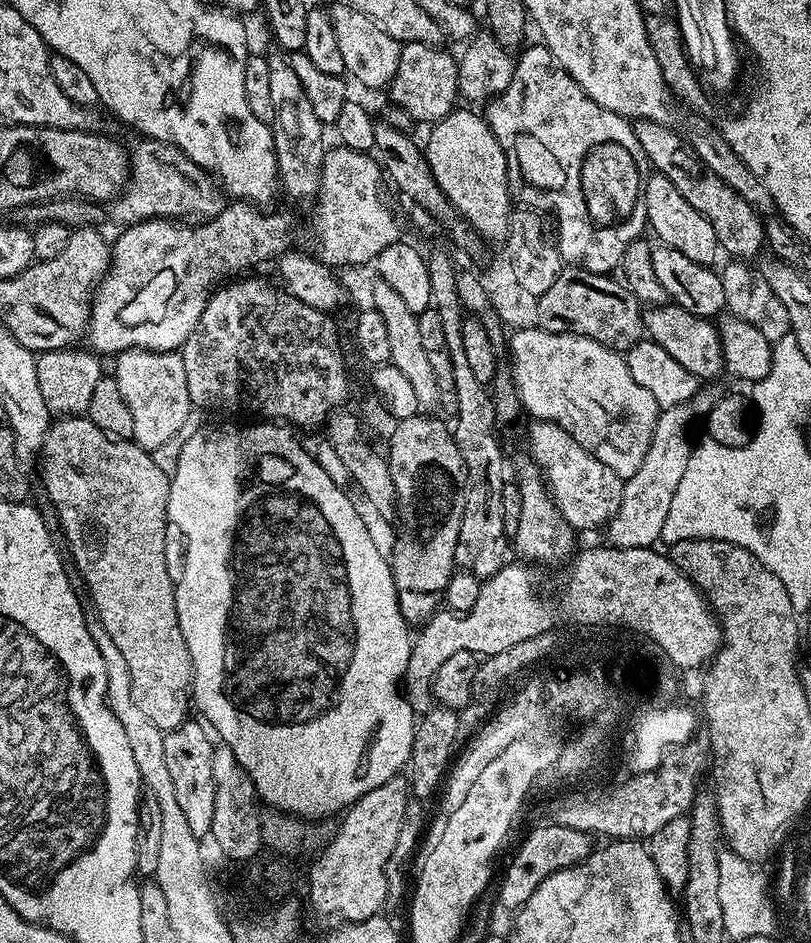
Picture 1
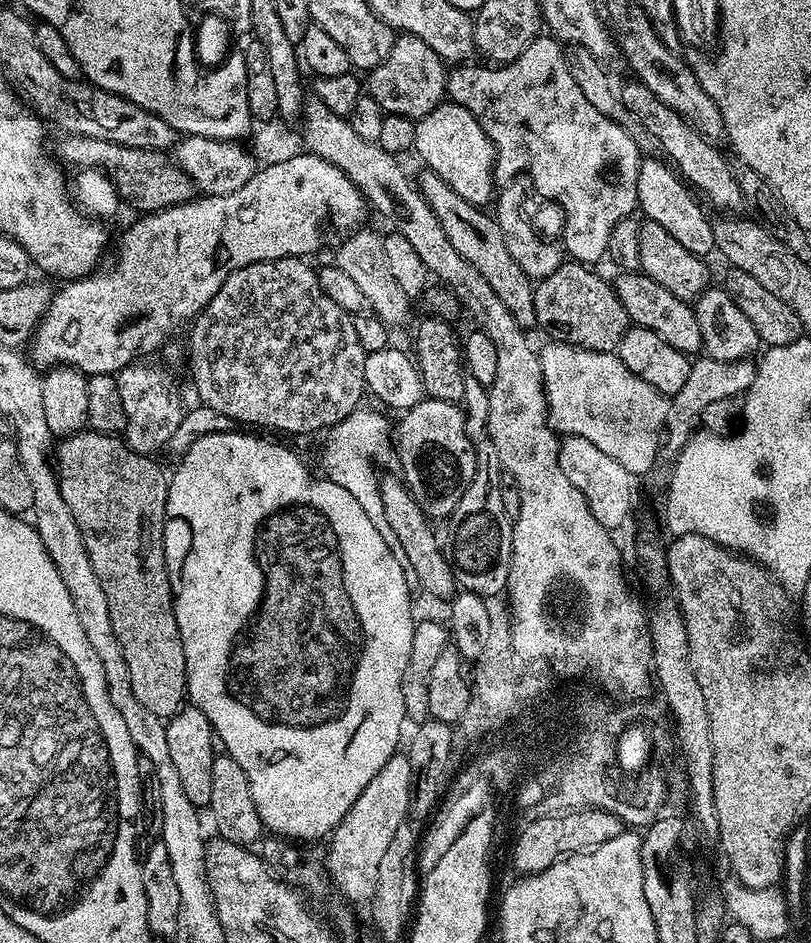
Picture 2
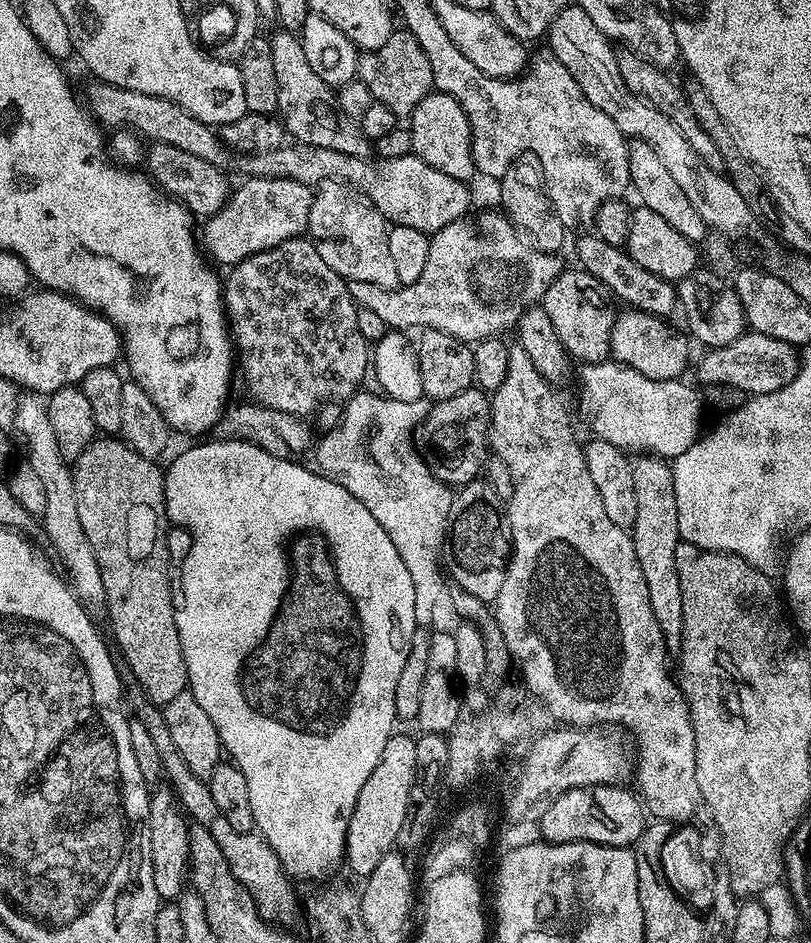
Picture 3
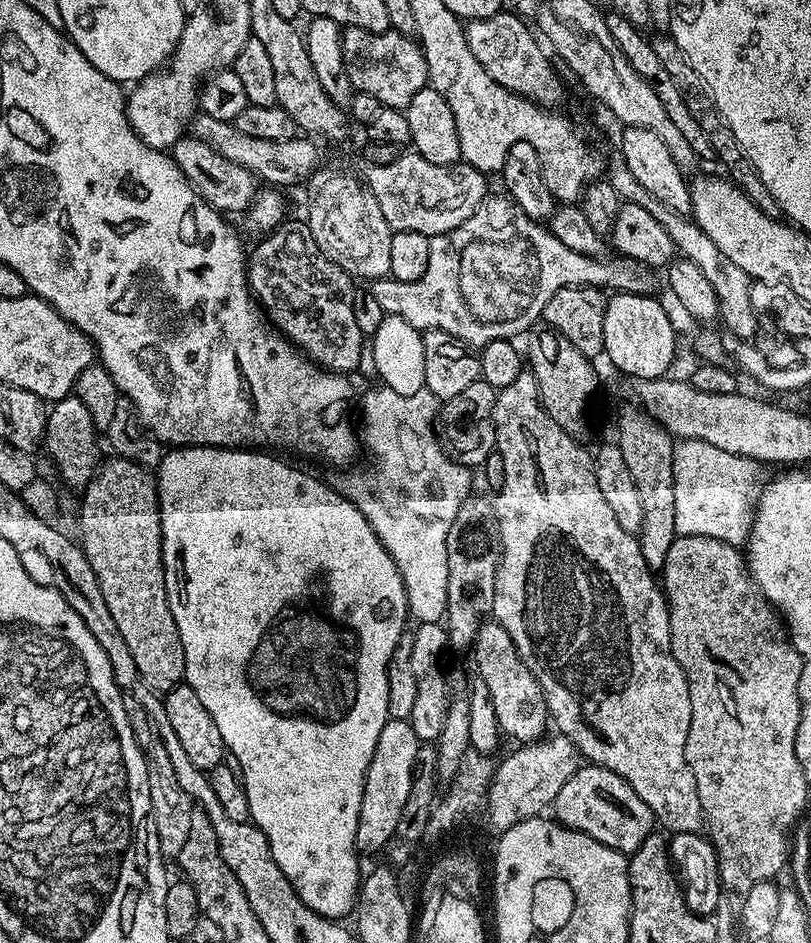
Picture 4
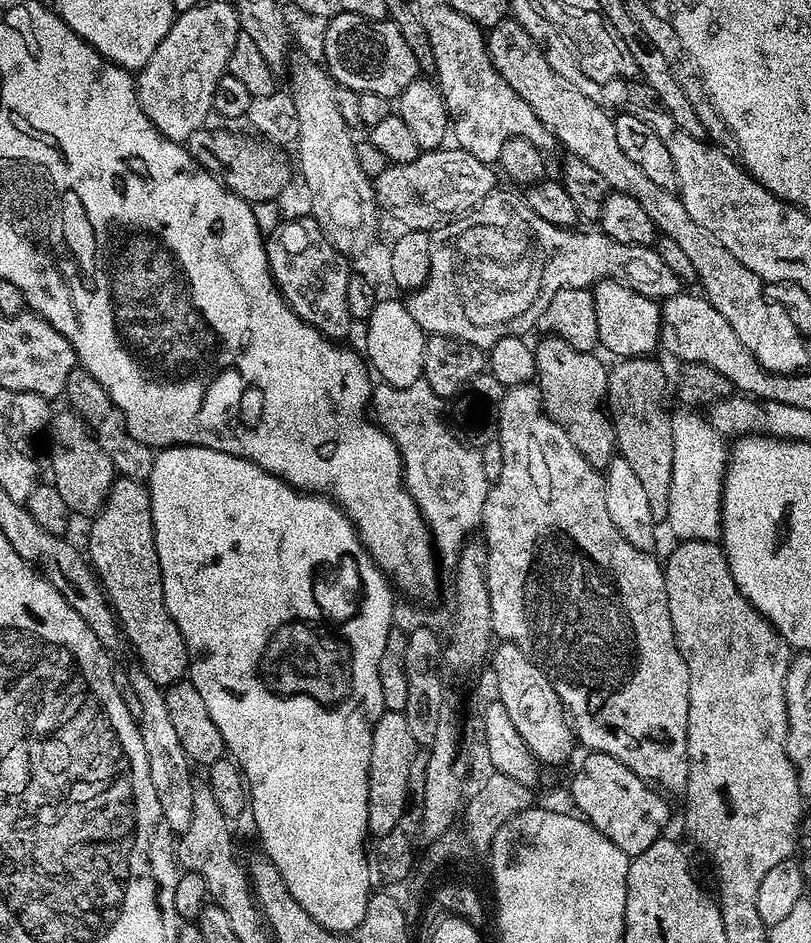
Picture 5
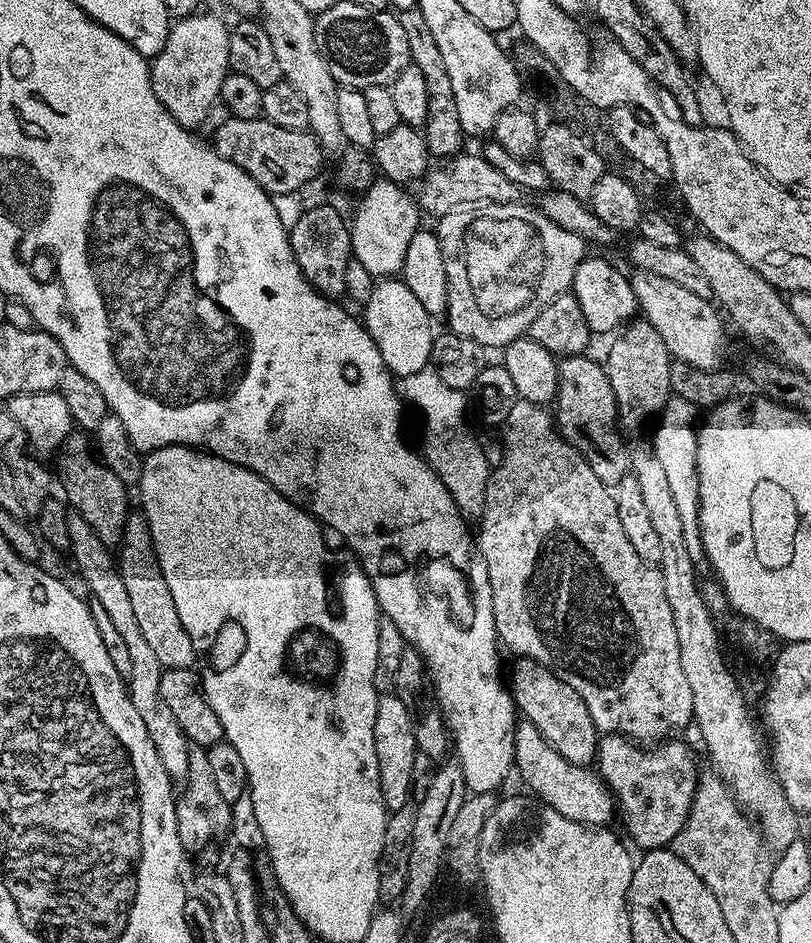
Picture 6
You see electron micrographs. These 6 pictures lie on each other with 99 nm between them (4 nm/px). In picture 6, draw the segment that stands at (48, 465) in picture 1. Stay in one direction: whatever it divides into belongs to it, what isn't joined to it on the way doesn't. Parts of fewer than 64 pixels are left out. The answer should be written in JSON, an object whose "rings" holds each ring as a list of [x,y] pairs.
{"rings":[[[132,514],[128,517],[124,536],[118,545],[118,567],[130,598],[130,607],[134,610],[134,619],[138,621],[146,643],[154,649],[158,662],[164,669],[192,668],[198,645],[190,642],[190,634],[186,634],[186,626],[182,626],[182,618],[178,618],[178,610],[174,610],[174,597],[170,595],[170,586],[166,586],[162,566],[152,545],[148,521],[143,515]]]}

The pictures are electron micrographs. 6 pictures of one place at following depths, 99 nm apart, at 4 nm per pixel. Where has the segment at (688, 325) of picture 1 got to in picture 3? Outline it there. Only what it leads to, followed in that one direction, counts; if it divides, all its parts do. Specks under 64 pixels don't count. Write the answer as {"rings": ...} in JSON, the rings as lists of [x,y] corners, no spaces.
{"rings":[[[589,234],[577,242],[576,256],[580,259],[579,267],[598,278],[598,282],[602,282],[613,297],[619,303],[621,300],[629,309],[649,312],[661,318],[671,317],[671,312],[677,311],[675,287],[669,281],[650,274],[650,270],[642,270],[642,266],[638,266],[638,262],[634,262],[634,258],[630,258],[624,248],[616,248],[602,237]]]}

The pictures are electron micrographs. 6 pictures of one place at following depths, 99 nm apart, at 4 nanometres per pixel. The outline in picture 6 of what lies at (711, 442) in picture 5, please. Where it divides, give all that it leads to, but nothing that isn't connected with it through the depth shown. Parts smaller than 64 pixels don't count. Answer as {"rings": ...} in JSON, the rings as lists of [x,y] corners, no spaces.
{"rings":[[[669,395],[664,408],[658,414],[660,425],[656,428],[656,433],[652,436],[650,447],[656,453],[658,462],[662,465],[666,474],[666,479],[670,485],[670,494],[674,498],[674,506],[678,510],[678,515],[682,521],[682,538],[686,538],[686,550],[690,550],[693,558],[704,556],[704,547],[702,546],[702,538],[700,537],[700,499],[698,498],[698,409],[695,404],[686,402],[686,398],[678,398]]]}

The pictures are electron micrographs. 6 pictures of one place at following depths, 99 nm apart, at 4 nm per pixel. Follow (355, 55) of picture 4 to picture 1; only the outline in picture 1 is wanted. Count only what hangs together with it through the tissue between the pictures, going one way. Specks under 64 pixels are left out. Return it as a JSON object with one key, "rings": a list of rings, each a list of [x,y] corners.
{"rings":[[[414,42],[403,45],[398,58],[398,70],[390,85],[391,103],[402,106],[418,122],[435,122],[450,115],[458,104],[460,65],[457,57],[443,52],[443,47]]]}

